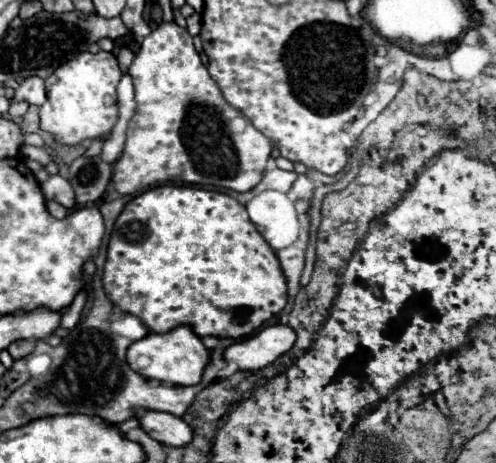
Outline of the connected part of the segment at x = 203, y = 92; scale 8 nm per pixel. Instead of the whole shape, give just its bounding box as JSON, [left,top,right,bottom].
[112,22,272,194]

